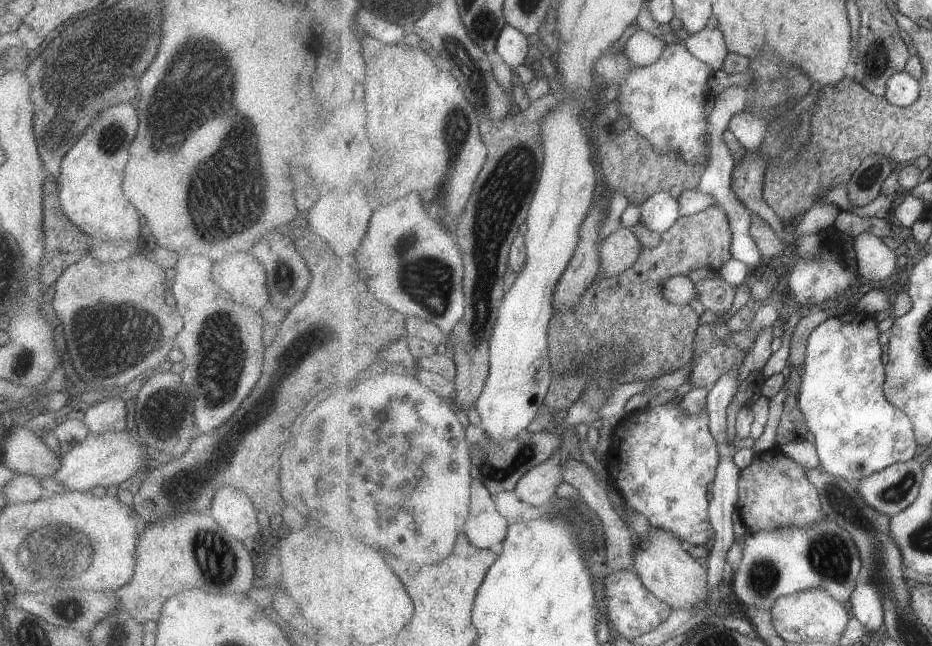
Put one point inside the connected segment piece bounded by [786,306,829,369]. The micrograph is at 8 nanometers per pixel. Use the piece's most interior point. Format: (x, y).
(813, 318)

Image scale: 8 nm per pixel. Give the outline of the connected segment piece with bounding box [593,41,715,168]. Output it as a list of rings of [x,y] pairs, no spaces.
[[[682,41],[677,44],[667,45],[663,51],[661,58],[655,61],[654,65],[641,67],[635,69],[631,61],[627,58],[626,48],[618,56],[599,57],[593,70],[595,73],[602,76],[603,81],[611,84],[618,84],[620,86],[619,93],[615,97],[620,103],[619,114],[629,118],[631,126],[635,127],[639,132],[647,137],[658,151],[677,151],[687,162],[688,165],[703,165],[708,167],[710,163],[710,146],[709,141],[706,140],[707,133],[707,116],[705,116],[705,108],[703,102],[705,98],[712,99],[715,94],[708,86],[709,79],[714,75],[715,70],[710,64],[699,60],[688,49],[688,46]]]

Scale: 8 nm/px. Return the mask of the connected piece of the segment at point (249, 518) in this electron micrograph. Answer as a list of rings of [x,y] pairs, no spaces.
[[[231,486],[217,490],[209,504],[211,518],[215,518],[217,524],[237,540],[251,535],[258,536],[260,526],[255,519],[255,511],[250,498]]]

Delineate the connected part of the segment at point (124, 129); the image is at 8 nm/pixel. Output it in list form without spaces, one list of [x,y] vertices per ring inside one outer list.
[[[120,102],[102,110],[92,118],[74,145],[67,150],[60,162],[59,178],[55,181],[58,188],[58,201],[66,217],[92,241],[137,241],[139,234],[139,214],[122,193],[122,176],[128,146],[135,136],[137,128],[137,111],[135,103]]]

